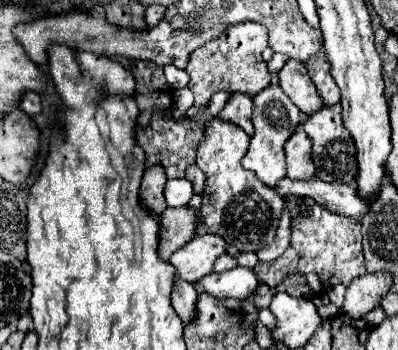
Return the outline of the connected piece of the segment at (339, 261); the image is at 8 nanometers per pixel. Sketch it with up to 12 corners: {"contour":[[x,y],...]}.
{"contour":[[292,196],[292,242],[254,272],[348,286],[366,274],[360,220]]}

